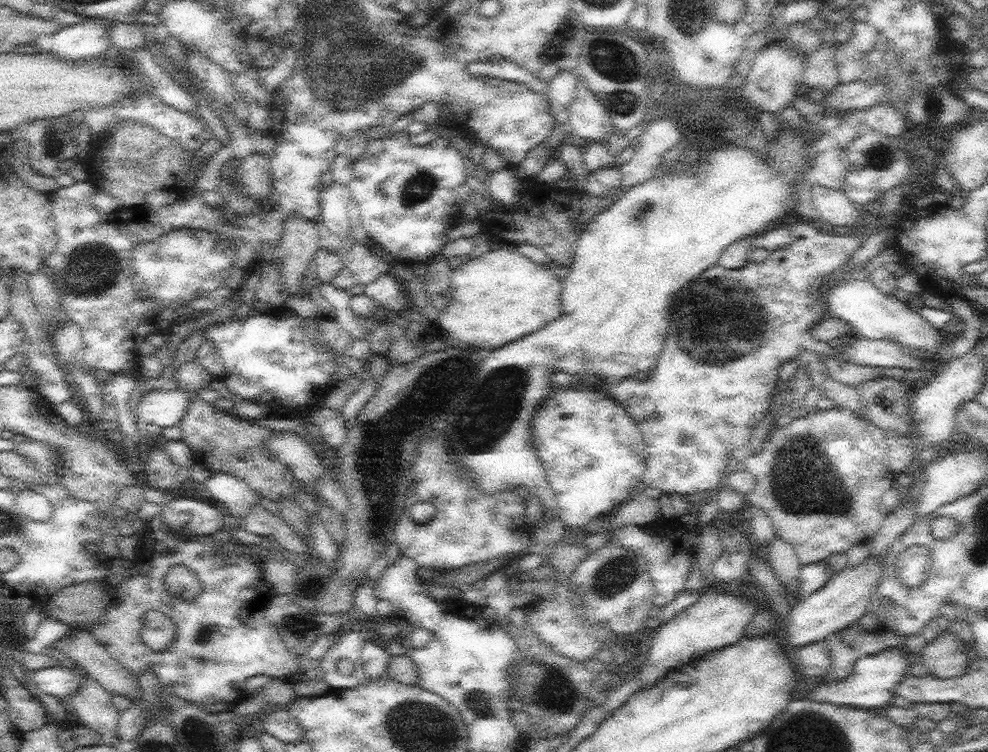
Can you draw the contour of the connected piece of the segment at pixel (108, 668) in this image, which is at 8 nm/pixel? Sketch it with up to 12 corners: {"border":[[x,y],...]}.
{"border":[[87,629],[53,646],[109,693],[141,700],[135,674]]}

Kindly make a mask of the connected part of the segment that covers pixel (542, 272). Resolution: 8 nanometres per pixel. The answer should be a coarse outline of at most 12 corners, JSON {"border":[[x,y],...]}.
{"border":[[499,241],[451,269],[444,332],[489,352],[561,316],[560,273]]}

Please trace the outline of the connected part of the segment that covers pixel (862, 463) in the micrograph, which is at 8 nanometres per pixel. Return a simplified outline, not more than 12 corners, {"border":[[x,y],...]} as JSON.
{"border":[[814,408],[744,460],[803,567],[870,540],[883,428]]}

